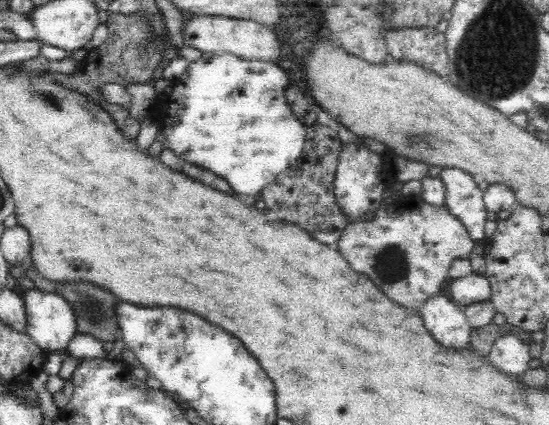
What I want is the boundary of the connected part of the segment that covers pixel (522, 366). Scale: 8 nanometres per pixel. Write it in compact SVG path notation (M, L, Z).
M516 333L503 334L494 341L487 358L493 364L493 367L521 378L529 369L529 360L531 359L531 356L529 356L529 344L524 343Z

